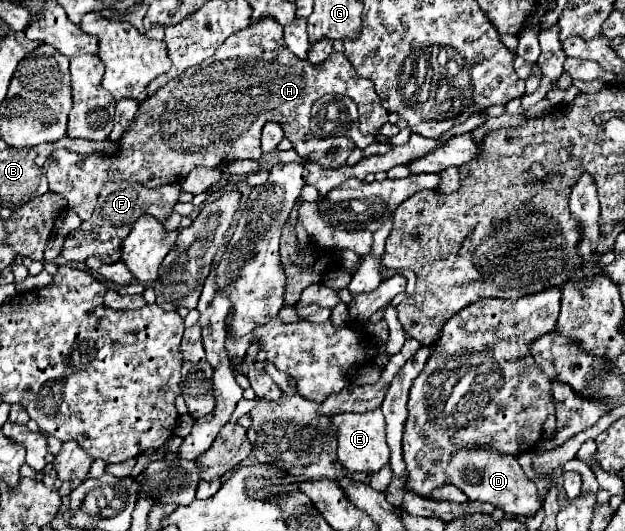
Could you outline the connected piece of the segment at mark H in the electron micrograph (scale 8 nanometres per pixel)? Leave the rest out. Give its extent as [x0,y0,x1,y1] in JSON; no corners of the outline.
[46,20,388,220]

